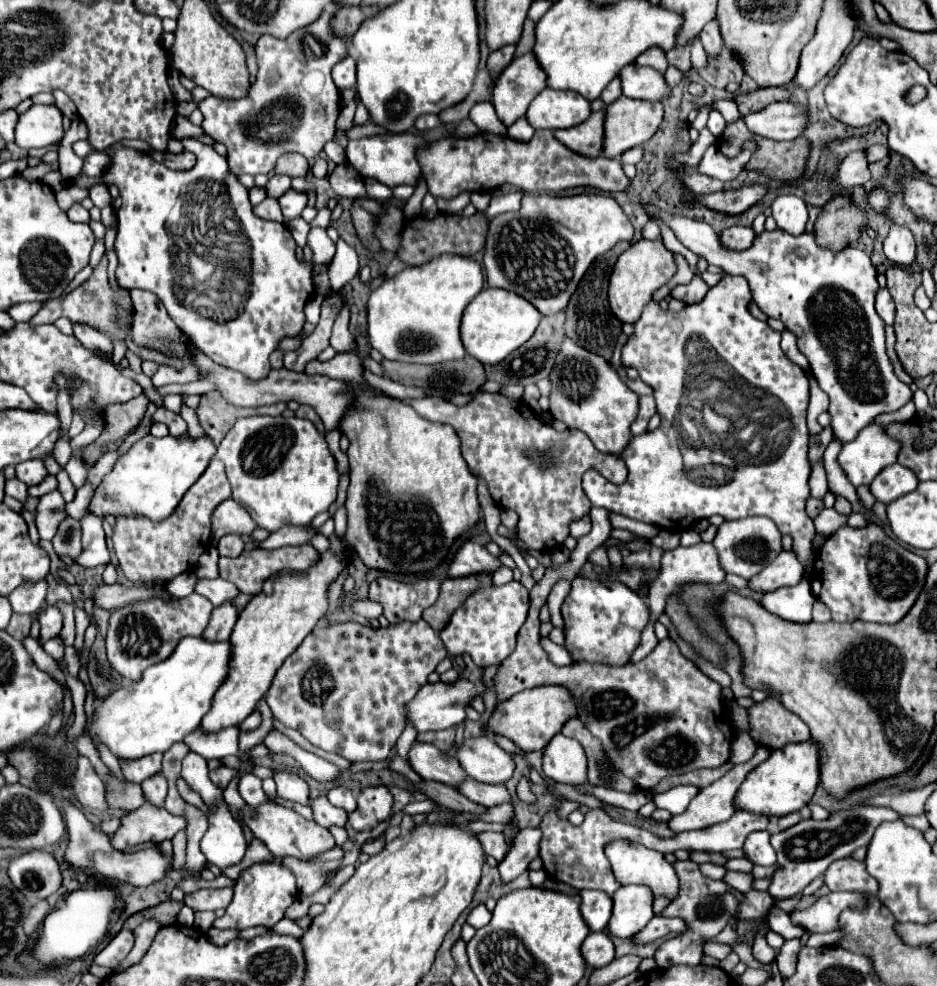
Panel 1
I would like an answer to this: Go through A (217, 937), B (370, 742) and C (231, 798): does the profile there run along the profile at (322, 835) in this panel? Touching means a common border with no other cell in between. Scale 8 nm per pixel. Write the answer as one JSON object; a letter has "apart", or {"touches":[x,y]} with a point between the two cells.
{"A":"apart","B":"apart","C":{"touches":[239,812]}}

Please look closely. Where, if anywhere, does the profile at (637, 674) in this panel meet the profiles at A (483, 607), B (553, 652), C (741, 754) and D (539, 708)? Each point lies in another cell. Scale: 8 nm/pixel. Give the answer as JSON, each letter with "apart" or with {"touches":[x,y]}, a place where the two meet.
{"A":{"touches":[519,628]},"B":{"touches":[548,656]},"C":{"touches":[730,746]},"D":{"touches":[546,685]}}

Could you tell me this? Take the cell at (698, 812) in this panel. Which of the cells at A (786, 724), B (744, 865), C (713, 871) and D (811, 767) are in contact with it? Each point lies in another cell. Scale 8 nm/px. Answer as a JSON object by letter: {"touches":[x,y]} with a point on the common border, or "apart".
{"A":{"touches":[765,746]},"B":"apart","C":"apart","D":{"touches":[745,778]}}

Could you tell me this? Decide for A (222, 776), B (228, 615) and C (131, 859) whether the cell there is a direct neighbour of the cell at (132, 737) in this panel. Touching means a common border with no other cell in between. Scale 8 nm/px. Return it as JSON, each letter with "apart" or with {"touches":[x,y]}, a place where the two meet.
{"A":"apart","B":{"touches":[213,641]},"C":"apart"}

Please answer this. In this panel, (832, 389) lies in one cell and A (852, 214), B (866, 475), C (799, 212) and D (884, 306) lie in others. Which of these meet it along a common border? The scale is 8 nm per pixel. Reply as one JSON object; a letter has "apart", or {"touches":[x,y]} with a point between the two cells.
{"A":{"touches":[828,247]},"B":{"touches":[857,434]},"C":{"touches":[789,232]},"D":{"touches":[875,308]}}

